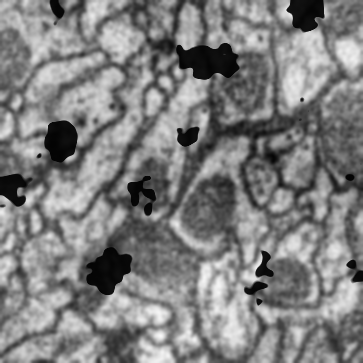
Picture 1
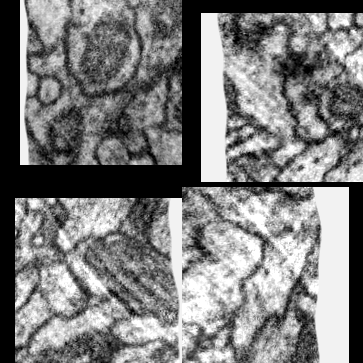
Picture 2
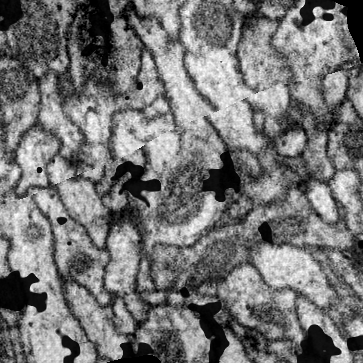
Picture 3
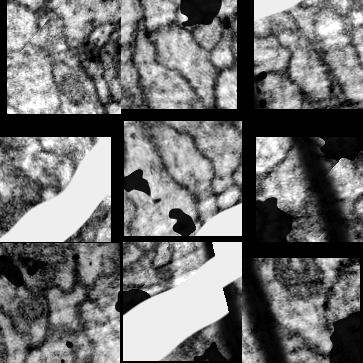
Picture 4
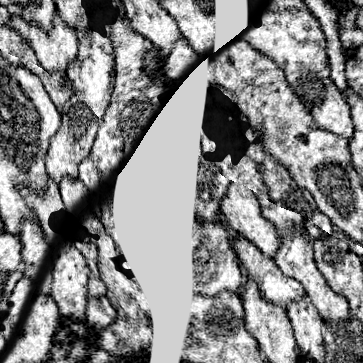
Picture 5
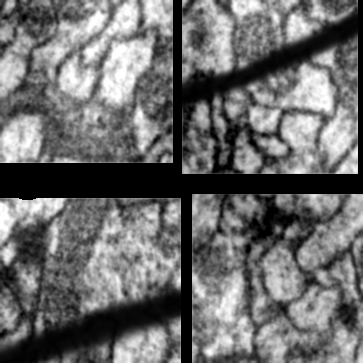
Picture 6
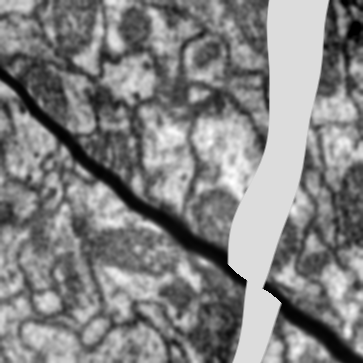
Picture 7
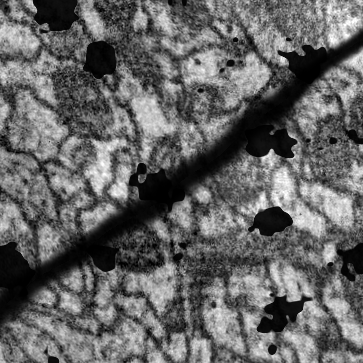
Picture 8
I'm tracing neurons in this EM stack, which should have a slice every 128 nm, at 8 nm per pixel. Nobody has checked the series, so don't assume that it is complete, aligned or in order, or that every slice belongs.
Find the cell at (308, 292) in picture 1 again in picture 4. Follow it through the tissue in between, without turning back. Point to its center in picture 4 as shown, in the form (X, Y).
(173, 101)

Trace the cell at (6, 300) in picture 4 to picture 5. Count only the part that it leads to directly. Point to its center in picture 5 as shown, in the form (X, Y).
(4, 41)

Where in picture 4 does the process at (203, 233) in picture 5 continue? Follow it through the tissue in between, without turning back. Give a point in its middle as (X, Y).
(197, 256)

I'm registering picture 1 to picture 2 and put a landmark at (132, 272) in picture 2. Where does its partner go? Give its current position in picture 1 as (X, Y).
(149, 255)

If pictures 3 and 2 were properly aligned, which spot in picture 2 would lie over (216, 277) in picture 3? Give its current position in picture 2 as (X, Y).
(147, 299)

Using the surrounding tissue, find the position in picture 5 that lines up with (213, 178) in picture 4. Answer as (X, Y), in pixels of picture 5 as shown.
(64, 304)

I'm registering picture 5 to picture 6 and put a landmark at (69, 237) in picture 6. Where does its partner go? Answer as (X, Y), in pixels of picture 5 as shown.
(289, 0)

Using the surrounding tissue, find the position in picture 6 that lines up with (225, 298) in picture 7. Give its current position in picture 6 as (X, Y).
(118, 93)

